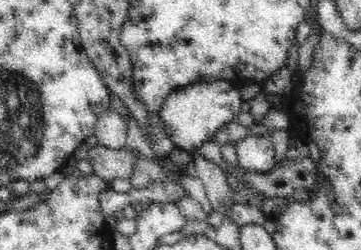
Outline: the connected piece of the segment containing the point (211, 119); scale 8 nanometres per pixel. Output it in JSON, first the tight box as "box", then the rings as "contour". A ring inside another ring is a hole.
{"box":[158,79,245,153],"contour":[[[209,79],[172,91],[167,95],[158,118],[163,131],[170,137],[175,147],[191,153],[193,150],[197,150],[202,143],[210,141],[212,135],[217,134],[219,129],[223,129],[225,125],[237,120],[238,114],[245,108],[244,104],[239,87],[225,79]]]}

